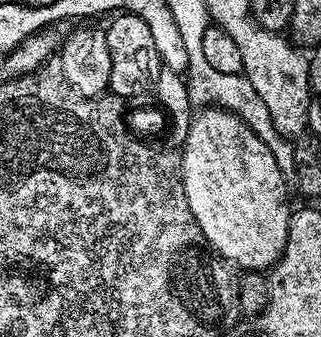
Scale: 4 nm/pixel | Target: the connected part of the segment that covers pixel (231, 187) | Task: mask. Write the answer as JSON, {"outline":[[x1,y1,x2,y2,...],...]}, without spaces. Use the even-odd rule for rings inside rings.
{"outline":[[203,108,194,115,191,120,191,127,187,142,181,147,181,173,183,176,183,187,185,188,185,196,189,200,189,208,193,212,193,216,197,220,197,224,201,228,201,232,207,238,207,242,211,245,211,249,219,255,220,258,228,263,240,266,243,272,267,272,278,262,283,254,283,249,287,243,289,236,289,224,293,213,293,205,287,199,288,179,284,178,281,168,277,164,277,160,273,160,273,152,269,152,269,148,265,144,265,140,261,140,261,136,257,136,257,132,253,132,253,128,249,128,235,114,229,113,228,110,220,110,218,108]]}

